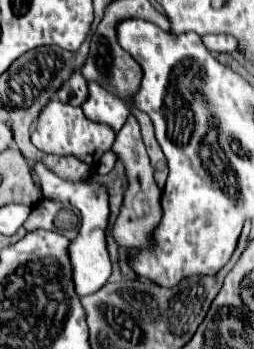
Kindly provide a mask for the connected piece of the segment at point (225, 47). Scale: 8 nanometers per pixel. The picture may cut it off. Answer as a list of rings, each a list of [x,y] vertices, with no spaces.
[[[203,35],[203,43],[211,53],[233,53],[237,41],[231,35]]]

